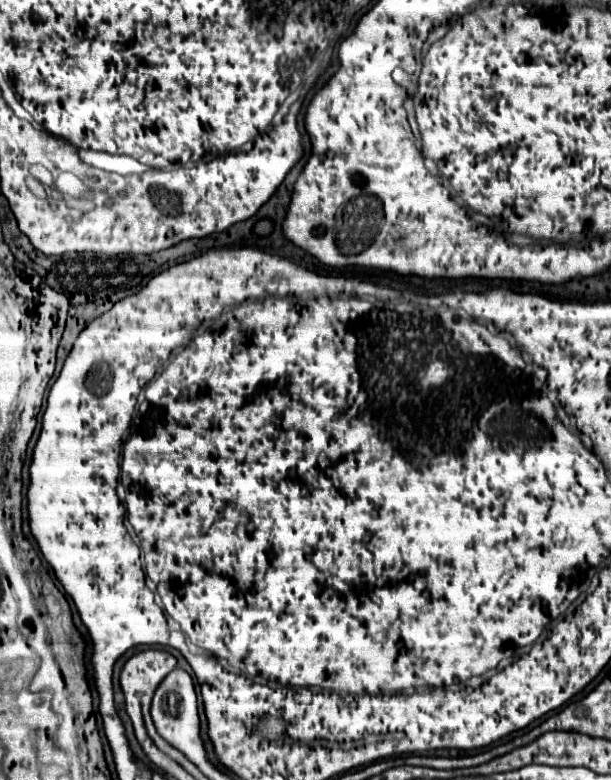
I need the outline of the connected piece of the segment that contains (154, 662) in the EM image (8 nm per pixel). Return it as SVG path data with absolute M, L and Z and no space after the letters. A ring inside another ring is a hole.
M148 649L148 651L136 653L134 657L130 657L120 674L120 686L125 697L125 705L126 697L138 697L138 705L142 705L142 709L146 707L146 711L150 711L154 689L162 683L162 679L174 667L176 667L176 657L170 655L168 651L162 651L162 649Z

